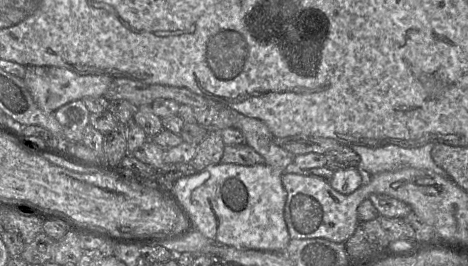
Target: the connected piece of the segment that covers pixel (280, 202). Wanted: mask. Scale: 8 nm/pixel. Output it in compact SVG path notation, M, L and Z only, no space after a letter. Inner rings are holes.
M218 163L176 181L173 189L192 229L213 242L239 250L284 250L291 237L284 219L287 193L282 174L266 164L244 166Z

